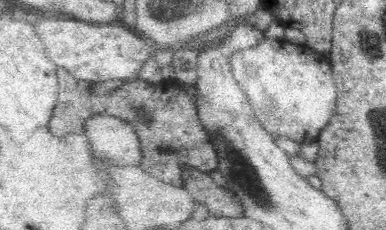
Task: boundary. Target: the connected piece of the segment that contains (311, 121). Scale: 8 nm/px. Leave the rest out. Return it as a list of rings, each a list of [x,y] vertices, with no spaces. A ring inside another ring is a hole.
[[[277,33],[268,34],[257,46],[233,53],[228,63],[239,87],[249,98],[256,119],[273,136],[286,136],[299,145],[310,144],[319,138],[321,130],[326,129],[336,112],[338,93],[332,65],[327,56],[312,52],[304,42],[292,44],[278,37]]]

